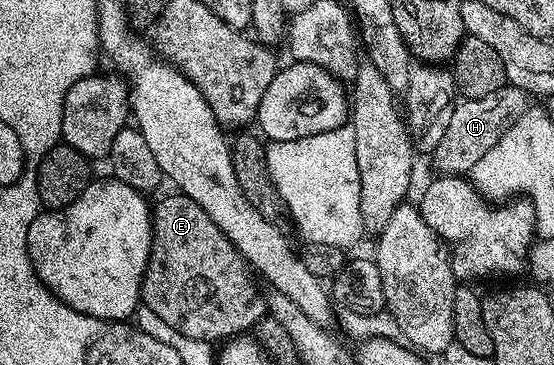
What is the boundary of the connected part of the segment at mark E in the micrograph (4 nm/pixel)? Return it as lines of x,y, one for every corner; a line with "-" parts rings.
172,191
169,197
161,199
151,210
152,246
140,288
142,304
190,339
224,343
229,339
255,330
256,324
266,316
266,297
256,286
257,278
250,272
244,256
226,239
226,235
186,194

